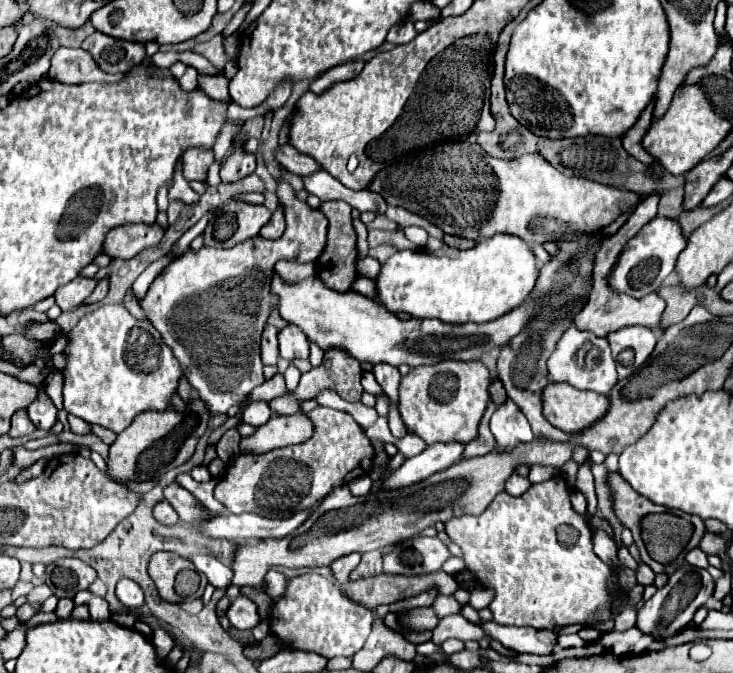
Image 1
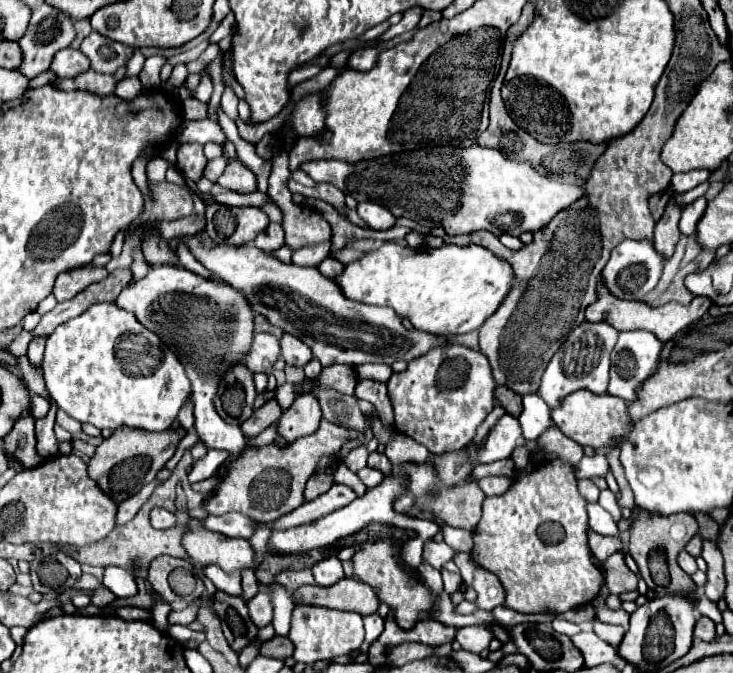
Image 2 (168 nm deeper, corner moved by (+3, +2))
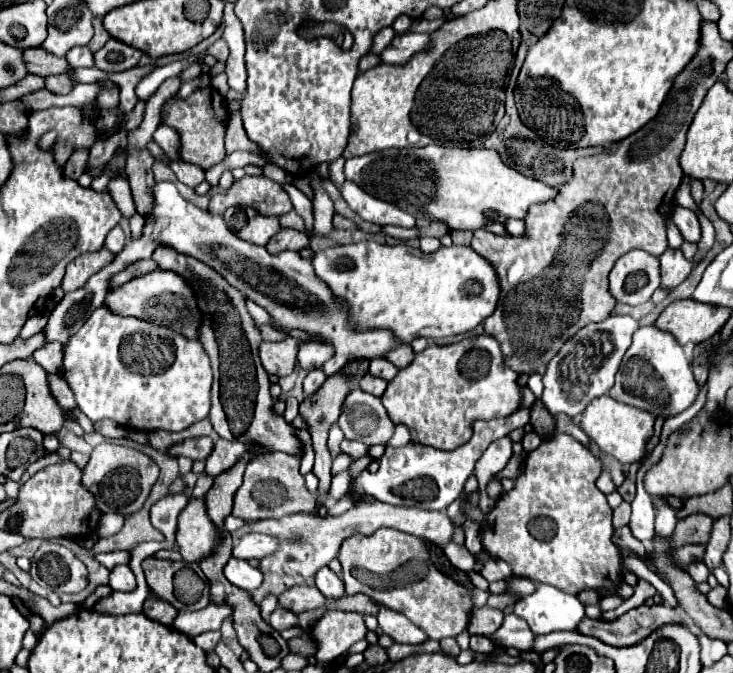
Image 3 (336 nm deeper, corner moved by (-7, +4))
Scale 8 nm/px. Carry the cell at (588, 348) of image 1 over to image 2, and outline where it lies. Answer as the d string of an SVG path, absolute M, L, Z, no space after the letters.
M588 321L578 325L568 335L566 343L562 343L562 347L554 353L554 357L550 359L550 363L542 375L538 393L546 401L546 405L550 409L556 409L556 407L560 407L564 397L568 397L570 393L580 391L580 389L588 389L592 393L606 393L610 353L616 345L616 339L618 339L618 329L614 329L612 325L588 323Z

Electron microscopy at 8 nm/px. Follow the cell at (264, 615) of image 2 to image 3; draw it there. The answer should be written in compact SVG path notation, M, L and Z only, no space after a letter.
M276 607L274 613L270 615L270 621L268 623L272 625L272 629L282 631L282 629L288 629L288 627L298 625L298 617L296 617L296 613L292 613L292 611L284 609L284 607Z

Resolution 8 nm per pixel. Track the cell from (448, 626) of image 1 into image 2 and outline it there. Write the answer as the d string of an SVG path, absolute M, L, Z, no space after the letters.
M486 625L460 627L458 635L456 635L456 641L462 645L462 649L472 651L472 653L480 653L480 651L488 649L488 645L490 645L492 639L494 639L494 633Z

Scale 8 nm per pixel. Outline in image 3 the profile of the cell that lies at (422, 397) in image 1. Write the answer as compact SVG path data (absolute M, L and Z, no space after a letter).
M480 335L452 345L426 347L388 383L382 405L394 423L410 429L414 443L452 451L472 437L474 421L508 417L518 409L522 391L516 379L518 373L504 365L498 343Z

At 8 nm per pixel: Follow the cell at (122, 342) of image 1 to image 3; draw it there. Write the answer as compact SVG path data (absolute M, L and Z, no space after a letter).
M106 305L94 309L82 329L64 343L64 365L60 375L72 389L76 405L90 421L110 419L122 427L142 431L182 431L206 419L210 411L212 369L202 343L188 341L166 327L136 317L120 317Z

